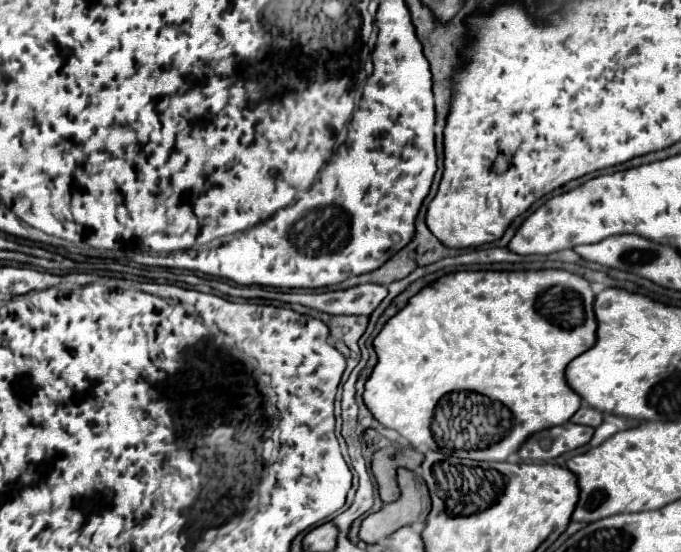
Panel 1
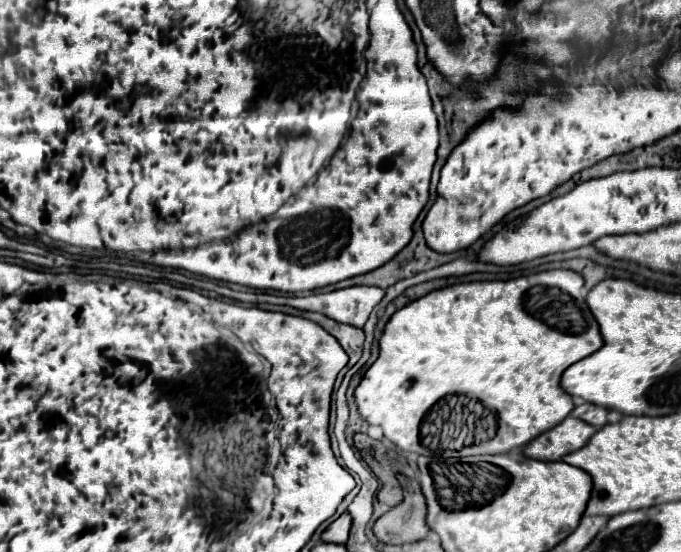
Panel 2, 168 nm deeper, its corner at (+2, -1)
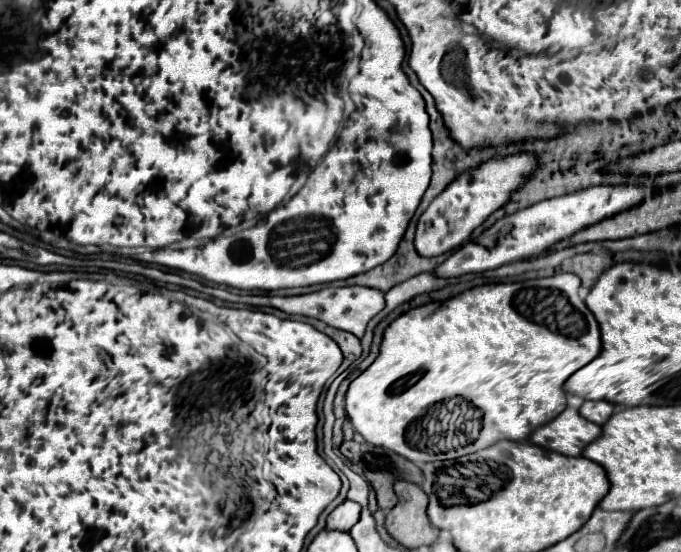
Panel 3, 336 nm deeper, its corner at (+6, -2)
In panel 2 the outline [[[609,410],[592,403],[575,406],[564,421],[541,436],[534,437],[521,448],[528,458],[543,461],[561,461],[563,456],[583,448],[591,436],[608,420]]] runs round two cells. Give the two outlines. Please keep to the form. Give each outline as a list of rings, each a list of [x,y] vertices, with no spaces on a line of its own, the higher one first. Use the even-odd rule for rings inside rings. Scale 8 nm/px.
[[[582,403],[581,406],[575,406],[574,410],[571,412],[571,416],[577,417],[579,420],[583,420],[594,426],[597,429],[602,428],[608,420],[606,415],[608,415],[609,410],[607,408],[602,408],[602,406],[596,406],[592,403]]]
[[[569,415],[564,421],[541,436],[534,437],[521,448],[528,458],[543,461],[561,461],[563,456],[583,448],[597,428]]]

